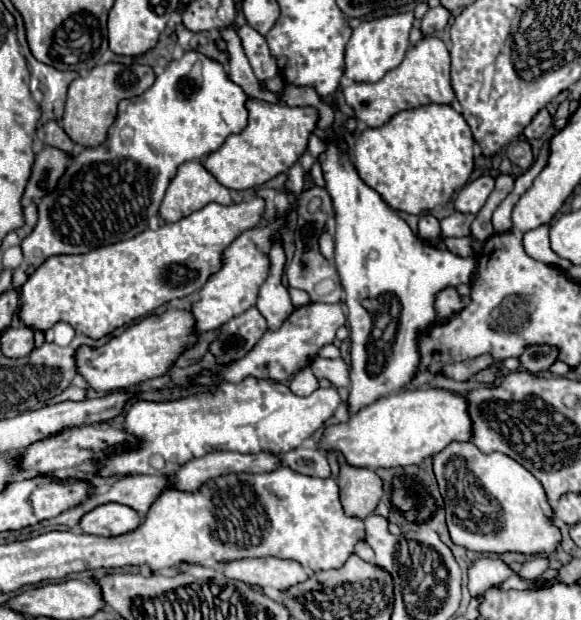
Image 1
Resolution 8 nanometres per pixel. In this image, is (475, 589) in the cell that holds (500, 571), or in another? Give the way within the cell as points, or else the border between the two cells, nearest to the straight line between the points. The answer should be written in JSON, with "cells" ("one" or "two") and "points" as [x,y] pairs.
{"cells":"one","points":[[485,574]]}

